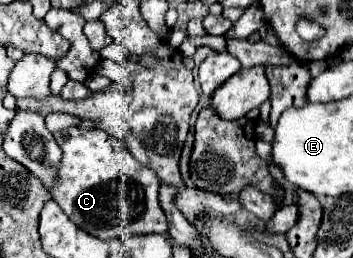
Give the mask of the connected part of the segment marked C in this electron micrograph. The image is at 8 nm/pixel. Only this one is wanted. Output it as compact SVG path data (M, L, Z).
M80 127L56 131L54 139L62 149L62 163L52 199L80 229L106 241L136 233L168 231L168 221L158 201L160 181L148 167L130 155L120 139L104 131L86 131Z

